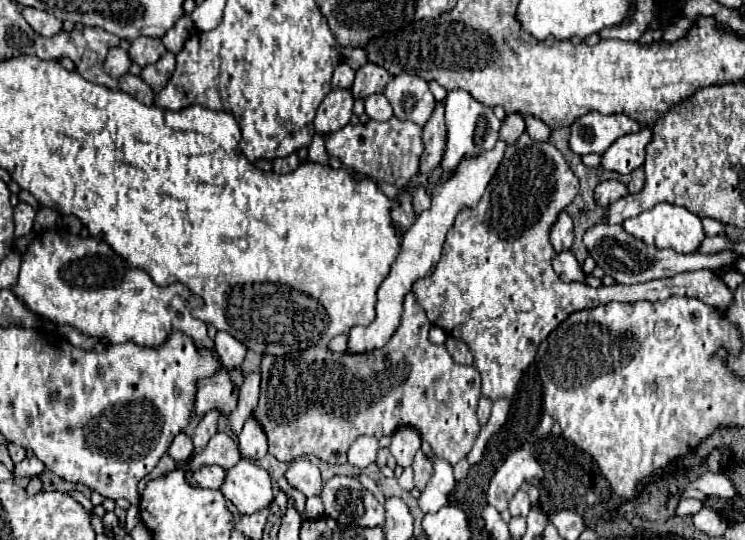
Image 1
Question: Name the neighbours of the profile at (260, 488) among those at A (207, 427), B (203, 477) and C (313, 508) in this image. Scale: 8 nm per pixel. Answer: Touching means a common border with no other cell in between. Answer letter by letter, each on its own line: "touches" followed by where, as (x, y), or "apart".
A: apart
B: touches (223, 478)
C: apart

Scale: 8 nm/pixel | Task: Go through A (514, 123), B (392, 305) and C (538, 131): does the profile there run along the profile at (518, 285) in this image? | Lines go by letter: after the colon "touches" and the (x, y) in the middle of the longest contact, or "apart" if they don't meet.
A: touches (516, 139)
B: touches (455, 218)
C: touches (534, 138)

